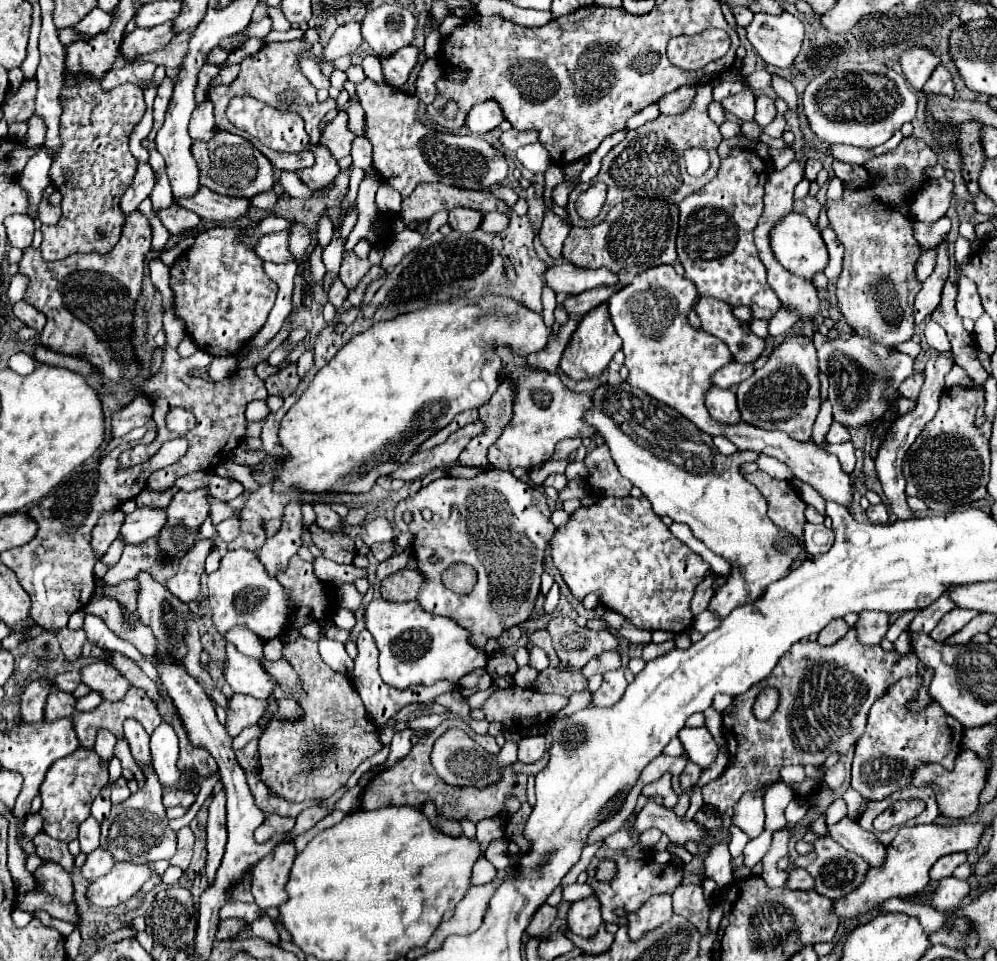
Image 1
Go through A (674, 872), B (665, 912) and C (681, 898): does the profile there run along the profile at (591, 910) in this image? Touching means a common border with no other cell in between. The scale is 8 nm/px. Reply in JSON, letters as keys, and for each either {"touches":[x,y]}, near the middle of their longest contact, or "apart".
{"A":{"touches":[600,907]},"B":"apart","C":"apart"}

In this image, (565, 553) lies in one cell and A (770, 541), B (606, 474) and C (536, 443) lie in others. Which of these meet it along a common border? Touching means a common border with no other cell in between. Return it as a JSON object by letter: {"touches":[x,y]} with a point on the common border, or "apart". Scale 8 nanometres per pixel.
{"A":{"touches":[651,505]},"B":{"touches":[615,496]},"C":"apart"}

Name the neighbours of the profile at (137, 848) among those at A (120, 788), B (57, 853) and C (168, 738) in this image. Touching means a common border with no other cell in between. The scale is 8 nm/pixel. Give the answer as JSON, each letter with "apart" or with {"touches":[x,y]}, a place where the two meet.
{"A":{"touches":[122,801]},"B":"apart","C":{"touches":[157,774]}}

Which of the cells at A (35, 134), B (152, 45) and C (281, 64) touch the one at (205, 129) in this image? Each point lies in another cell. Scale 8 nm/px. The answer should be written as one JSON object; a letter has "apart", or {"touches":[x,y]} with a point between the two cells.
{"A":"apart","B":"apart","C":{"touches":[214,113]}}

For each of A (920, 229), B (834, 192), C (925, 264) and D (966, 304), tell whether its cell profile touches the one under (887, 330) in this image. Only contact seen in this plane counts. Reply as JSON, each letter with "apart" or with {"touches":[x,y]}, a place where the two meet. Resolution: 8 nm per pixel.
{"A":{"touches":[914,237]},"B":{"touches":[838,200]},"C":{"touches":[915,268]},"D":"apart"}

